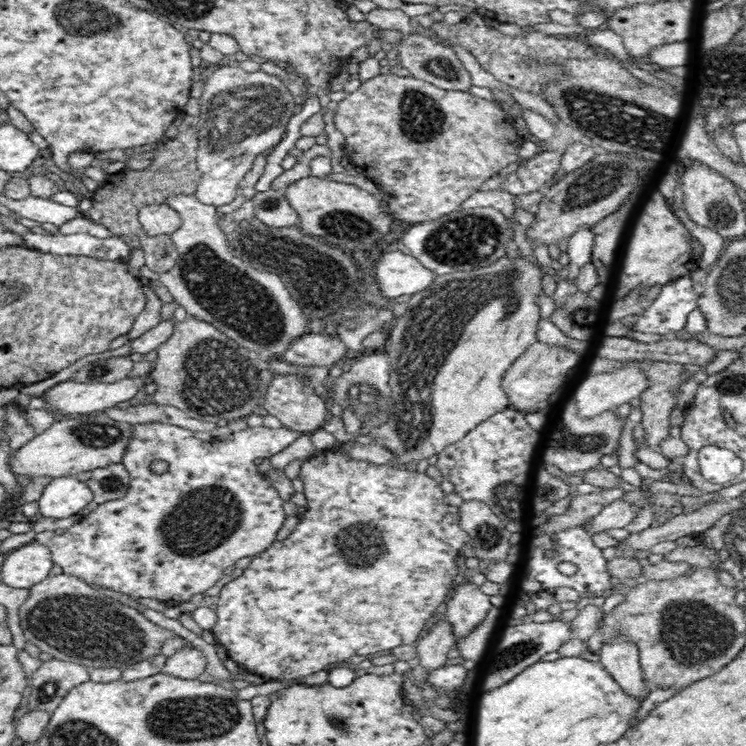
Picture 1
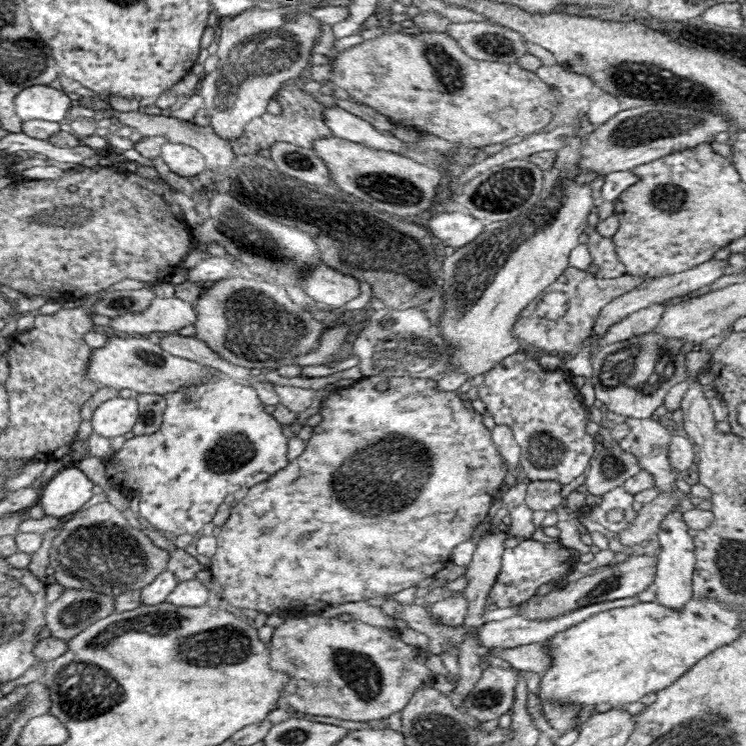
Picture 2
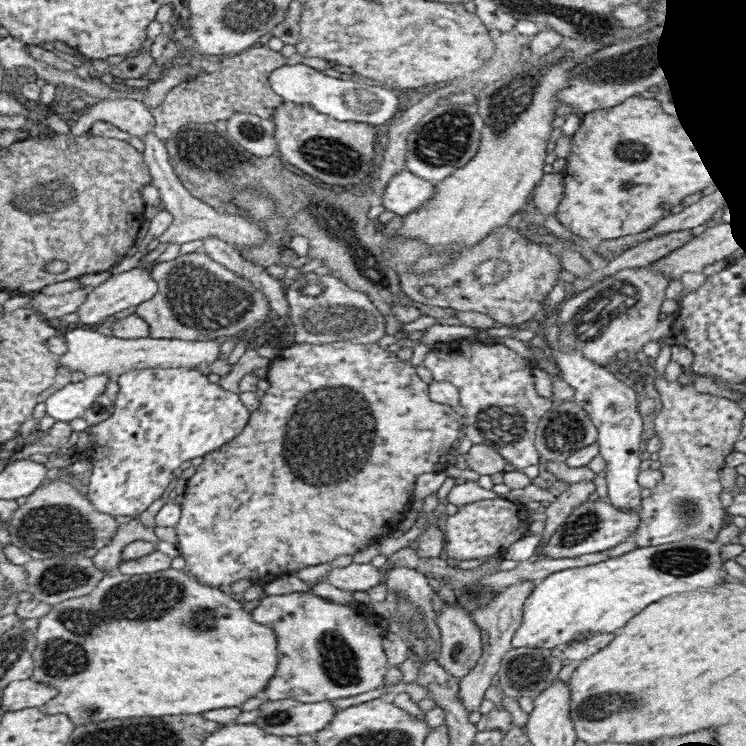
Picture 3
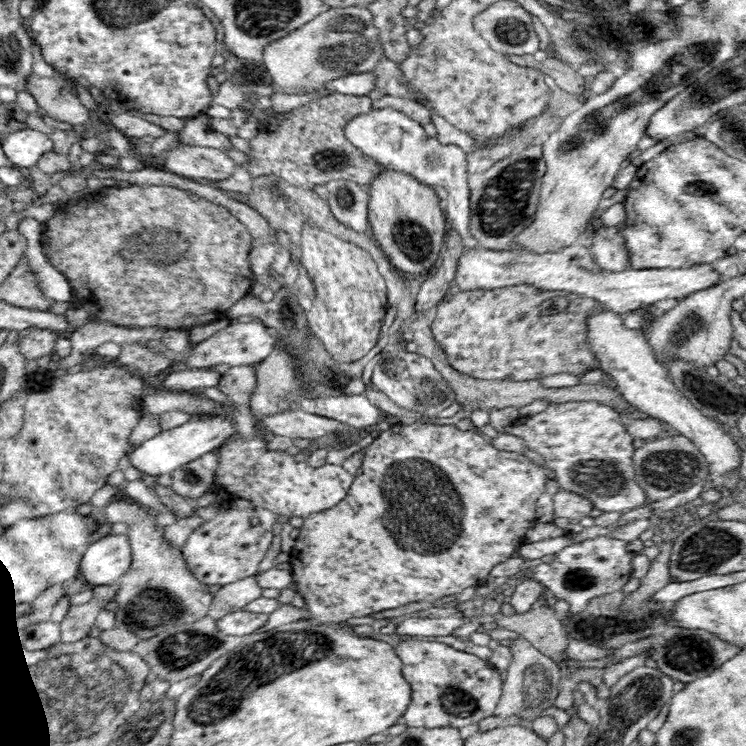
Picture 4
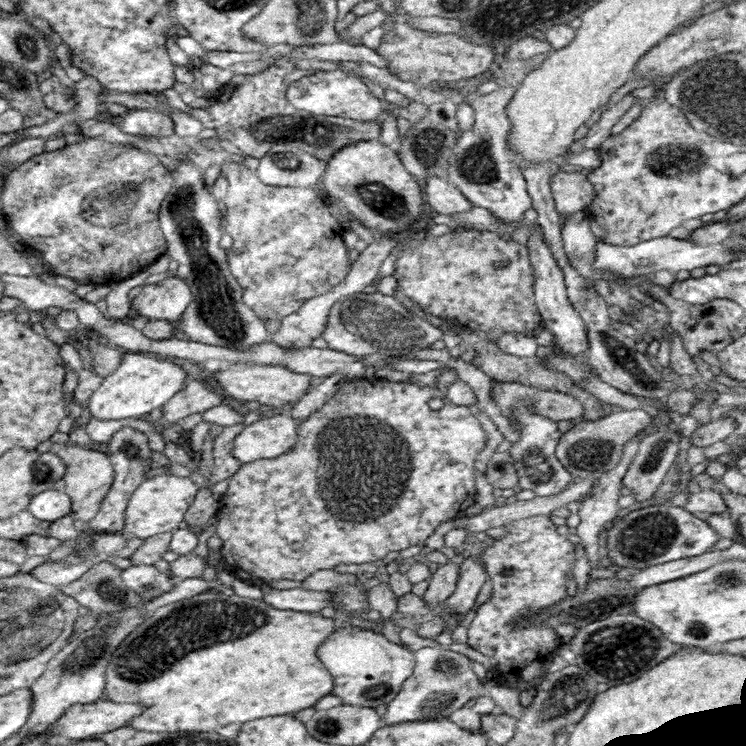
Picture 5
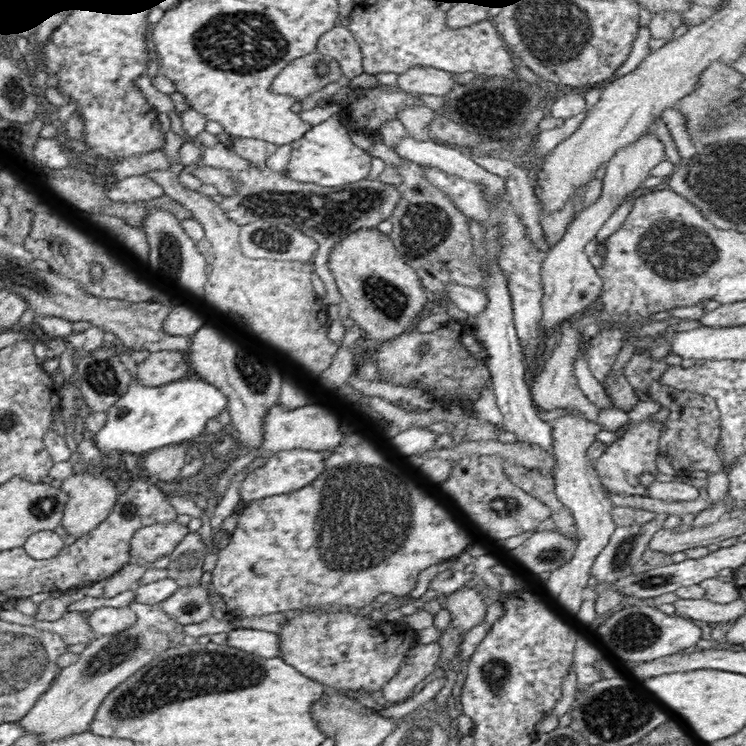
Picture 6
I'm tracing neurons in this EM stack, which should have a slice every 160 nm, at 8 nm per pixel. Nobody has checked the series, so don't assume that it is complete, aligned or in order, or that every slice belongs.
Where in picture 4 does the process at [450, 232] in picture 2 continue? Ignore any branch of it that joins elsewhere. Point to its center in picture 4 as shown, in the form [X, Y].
[627, 290]

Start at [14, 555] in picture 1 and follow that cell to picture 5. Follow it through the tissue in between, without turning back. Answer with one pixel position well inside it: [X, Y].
[49, 505]

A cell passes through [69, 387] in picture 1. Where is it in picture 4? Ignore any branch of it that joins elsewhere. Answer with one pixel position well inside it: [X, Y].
[239, 344]

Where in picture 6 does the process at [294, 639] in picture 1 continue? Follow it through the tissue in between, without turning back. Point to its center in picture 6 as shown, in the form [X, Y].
[324, 548]

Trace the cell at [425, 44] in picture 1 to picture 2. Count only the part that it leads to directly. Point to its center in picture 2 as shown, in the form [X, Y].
[484, 42]

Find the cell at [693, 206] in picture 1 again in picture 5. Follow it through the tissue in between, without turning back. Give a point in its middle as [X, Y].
[742, 99]

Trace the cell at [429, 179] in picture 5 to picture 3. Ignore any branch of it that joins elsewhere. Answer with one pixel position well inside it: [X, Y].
[343, 99]

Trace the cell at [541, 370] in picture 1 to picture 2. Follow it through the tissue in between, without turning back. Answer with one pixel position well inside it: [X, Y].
[587, 295]

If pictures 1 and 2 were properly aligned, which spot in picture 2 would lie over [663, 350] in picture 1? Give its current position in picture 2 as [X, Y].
[714, 303]

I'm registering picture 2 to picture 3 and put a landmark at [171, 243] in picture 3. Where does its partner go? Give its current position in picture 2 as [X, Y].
[234, 272]

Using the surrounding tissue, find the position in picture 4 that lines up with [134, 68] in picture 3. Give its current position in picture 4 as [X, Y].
[197, 121]

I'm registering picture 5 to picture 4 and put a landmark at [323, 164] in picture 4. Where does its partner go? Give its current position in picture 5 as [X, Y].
[264, 129]

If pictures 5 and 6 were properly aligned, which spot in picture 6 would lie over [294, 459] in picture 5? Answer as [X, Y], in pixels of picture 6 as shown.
[294, 500]

